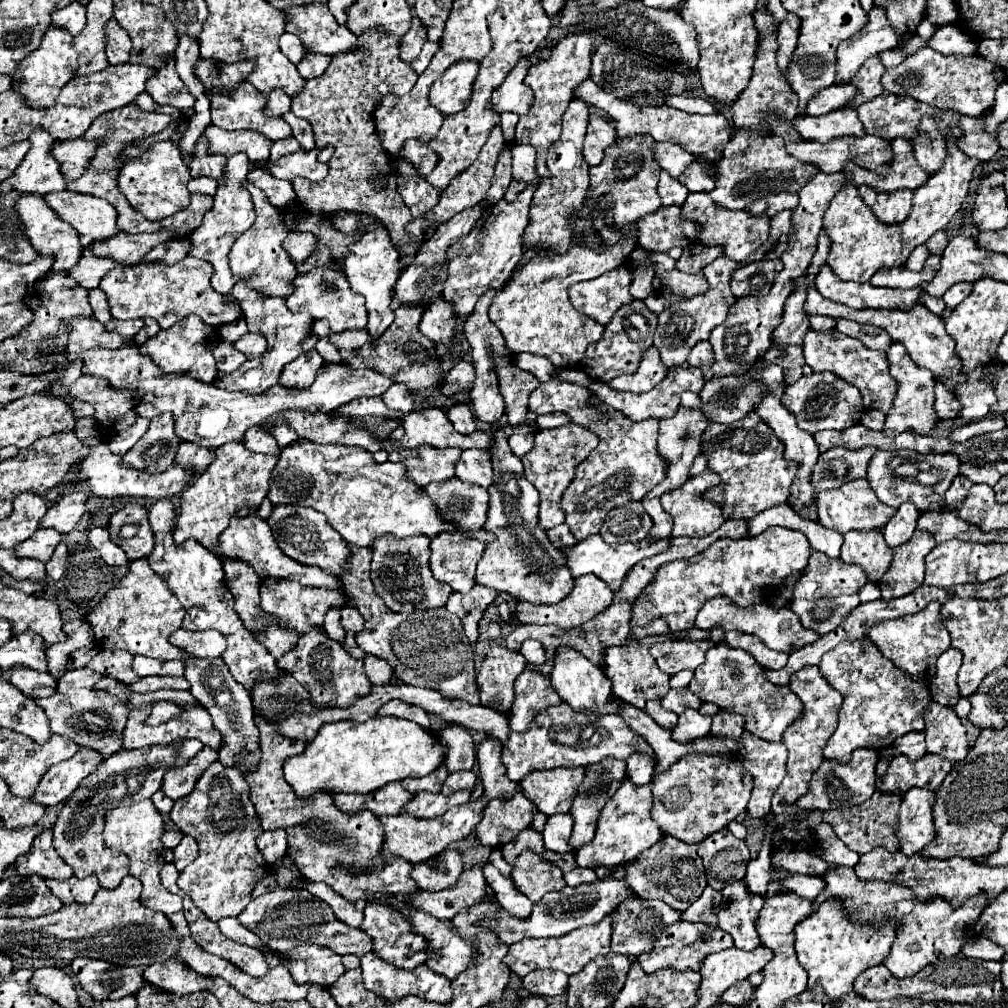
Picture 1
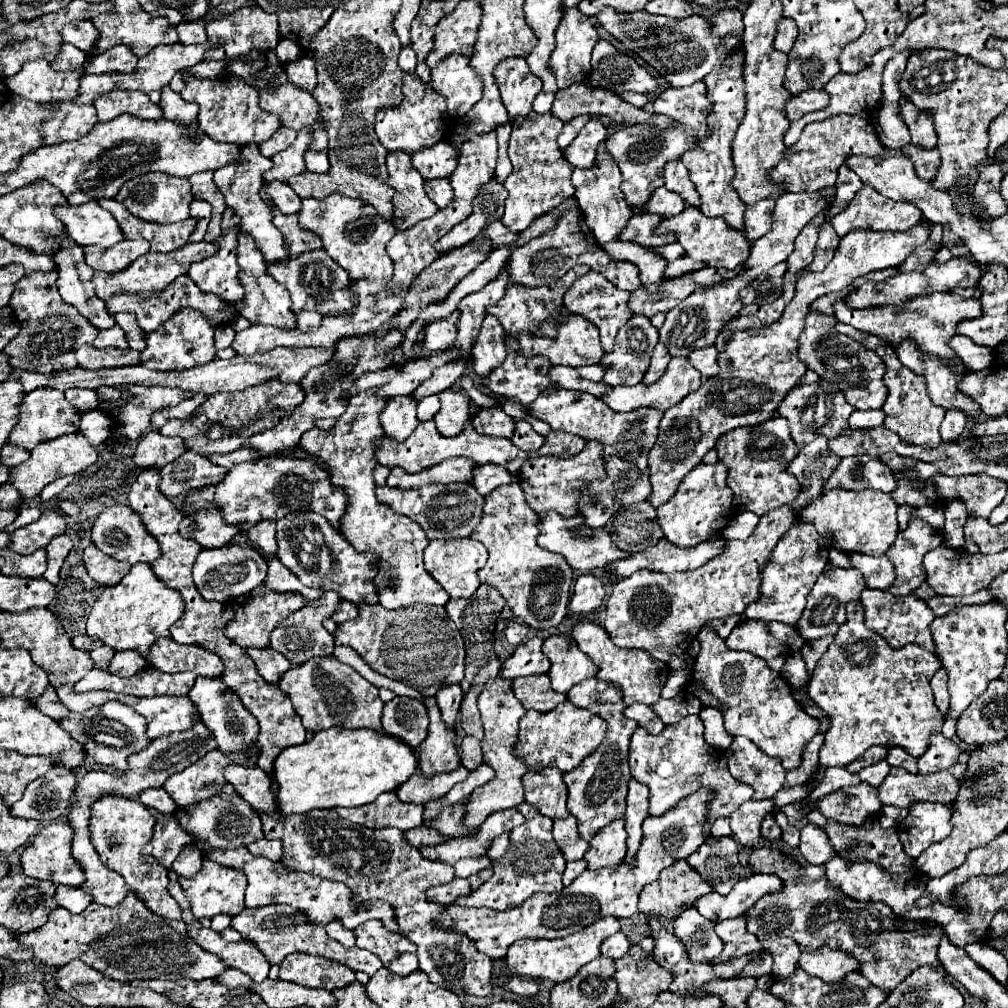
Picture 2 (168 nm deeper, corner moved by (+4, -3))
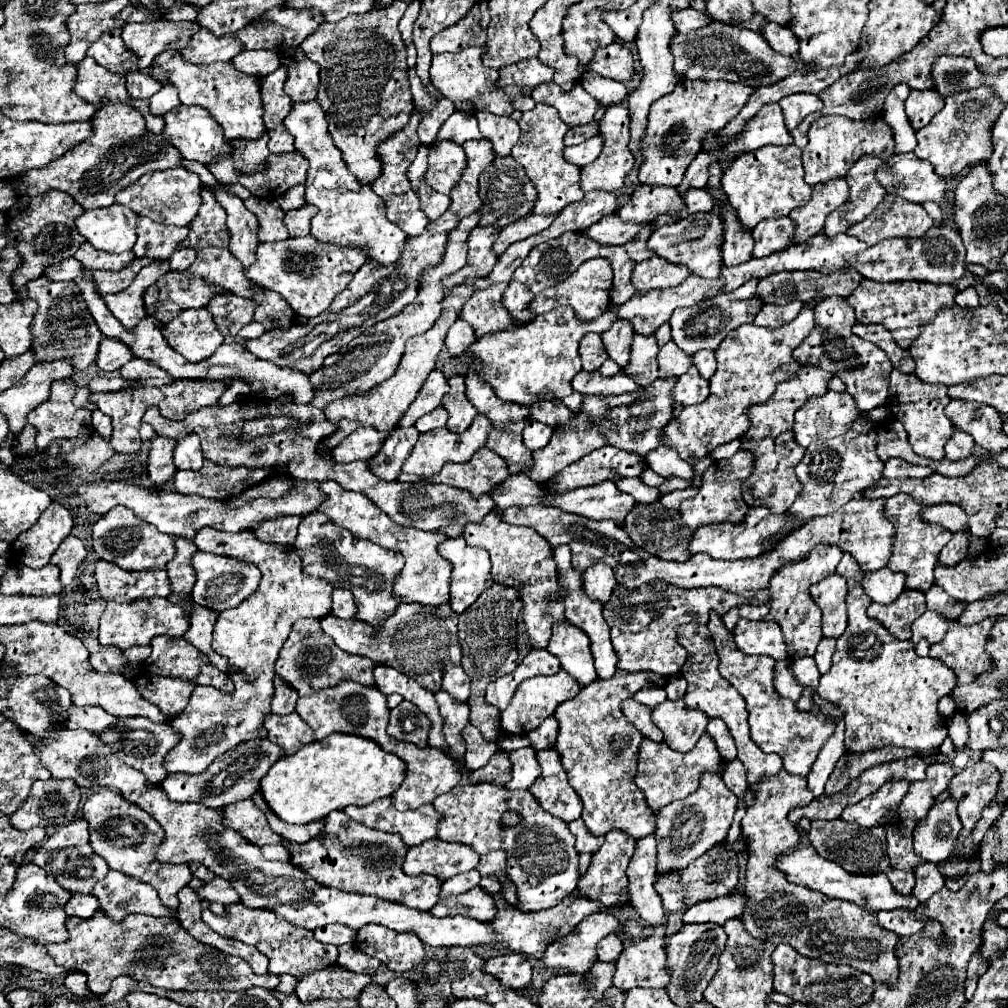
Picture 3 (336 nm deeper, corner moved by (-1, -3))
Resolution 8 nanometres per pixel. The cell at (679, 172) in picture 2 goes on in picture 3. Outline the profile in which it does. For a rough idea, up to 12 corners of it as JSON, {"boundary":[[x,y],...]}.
{"boundary":[[705,190],[685,194],[689,214],[711,212],[713,198]]}

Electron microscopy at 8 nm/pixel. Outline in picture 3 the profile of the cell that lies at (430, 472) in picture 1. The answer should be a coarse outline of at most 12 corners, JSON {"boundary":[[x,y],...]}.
{"boundary":[[489,448],[465,464],[445,464],[429,482],[491,494],[507,464]]}

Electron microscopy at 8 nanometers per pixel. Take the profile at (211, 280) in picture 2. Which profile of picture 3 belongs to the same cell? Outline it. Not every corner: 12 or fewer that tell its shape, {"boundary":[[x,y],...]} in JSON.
{"boundary":[[235,294],[209,302],[223,336],[253,322],[255,302]]}

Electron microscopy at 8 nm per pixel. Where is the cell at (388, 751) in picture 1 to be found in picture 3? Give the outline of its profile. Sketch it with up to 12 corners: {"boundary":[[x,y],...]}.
{"boundary":[[331,734],[279,758],[265,804],[287,824],[365,806],[405,764],[363,736]]}

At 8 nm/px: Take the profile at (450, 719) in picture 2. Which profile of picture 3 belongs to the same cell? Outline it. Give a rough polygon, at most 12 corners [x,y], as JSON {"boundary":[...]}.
{"boundary":[[461,666],[443,668],[443,690],[469,698],[469,676]]}

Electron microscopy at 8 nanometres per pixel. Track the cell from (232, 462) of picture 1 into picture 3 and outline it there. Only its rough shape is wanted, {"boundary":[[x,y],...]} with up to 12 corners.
{"boundary":[[480,210],[449,232],[403,312],[367,328],[309,376],[313,406],[395,374],[411,336],[439,318],[445,276],[466,264]]}

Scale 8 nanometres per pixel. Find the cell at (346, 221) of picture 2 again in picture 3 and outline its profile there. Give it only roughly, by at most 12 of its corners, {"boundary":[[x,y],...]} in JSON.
{"boundary":[[317,102],[283,124],[309,160],[311,236],[395,264],[407,236],[347,170]]}

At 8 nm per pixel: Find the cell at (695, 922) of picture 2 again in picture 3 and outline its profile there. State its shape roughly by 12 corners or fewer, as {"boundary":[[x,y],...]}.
{"boundary":[[687,924],[667,936],[667,994],[677,1006],[703,1000],[727,934]]}

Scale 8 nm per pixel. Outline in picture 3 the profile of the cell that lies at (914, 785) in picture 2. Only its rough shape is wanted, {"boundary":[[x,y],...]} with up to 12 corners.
{"boundary":[[983,760],[951,780],[963,824],[971,836],[983,808],[993,804],[1001,776]]}

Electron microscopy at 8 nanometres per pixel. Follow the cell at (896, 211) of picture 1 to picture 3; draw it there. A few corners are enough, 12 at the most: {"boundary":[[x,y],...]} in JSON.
{"boundary":[[887,194],[847,234],[877,244],[917,238],[935,220],[923,206]]}

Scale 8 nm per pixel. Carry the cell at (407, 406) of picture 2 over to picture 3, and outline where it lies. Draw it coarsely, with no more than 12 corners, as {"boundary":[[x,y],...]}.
{"boundary":[[395,428],[369,462],[371,472],[387,482],[397,480],[419,432]]}

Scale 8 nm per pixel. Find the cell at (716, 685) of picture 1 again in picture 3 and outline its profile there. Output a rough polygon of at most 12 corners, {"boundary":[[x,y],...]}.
{"boundary":[[707,622],[719,674],[747,702],[751,740],[807,776],[835,732],[773,688],[775,660],[739,652]]}

